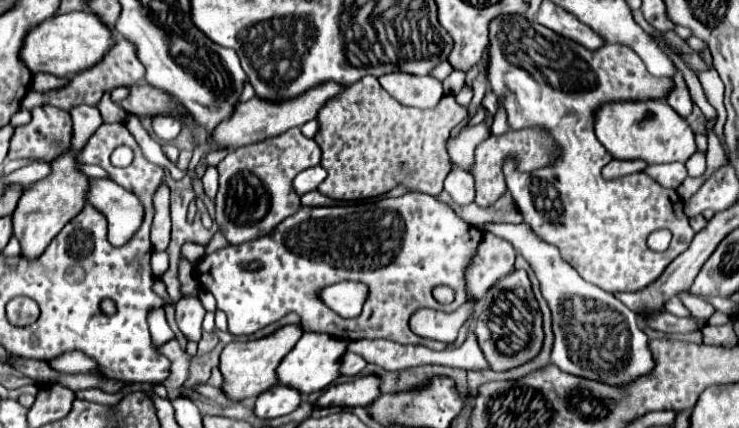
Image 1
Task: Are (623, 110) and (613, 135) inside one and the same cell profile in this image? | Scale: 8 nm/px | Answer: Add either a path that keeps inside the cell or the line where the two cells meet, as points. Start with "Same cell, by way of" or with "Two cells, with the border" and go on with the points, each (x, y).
Same cell, by way of (613, 134)

